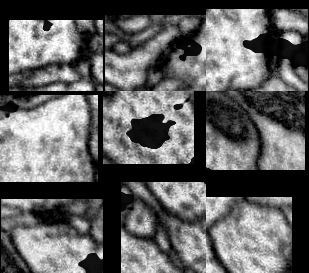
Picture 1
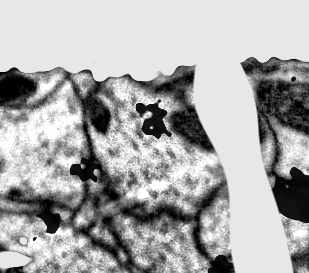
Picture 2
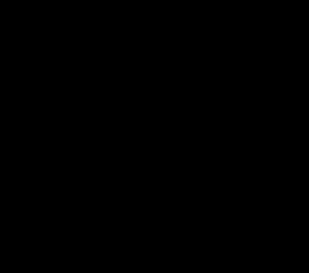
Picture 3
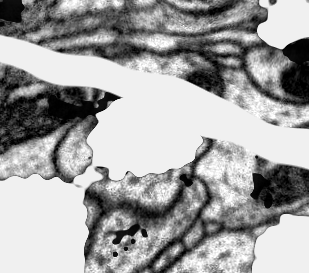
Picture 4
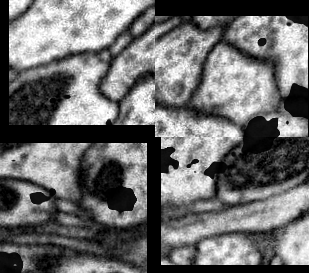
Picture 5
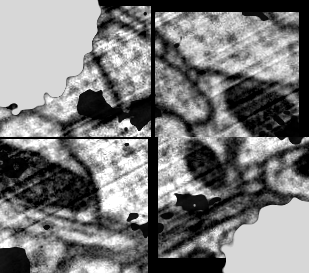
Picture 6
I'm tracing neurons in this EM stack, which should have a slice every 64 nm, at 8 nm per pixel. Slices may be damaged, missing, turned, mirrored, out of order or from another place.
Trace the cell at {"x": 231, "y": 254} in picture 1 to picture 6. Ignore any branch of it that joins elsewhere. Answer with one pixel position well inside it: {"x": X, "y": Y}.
{"x": 74, "y": 87}

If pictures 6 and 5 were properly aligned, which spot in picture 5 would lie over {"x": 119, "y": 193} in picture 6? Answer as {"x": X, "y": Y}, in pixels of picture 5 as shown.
{"x": 190, "y": 181}

